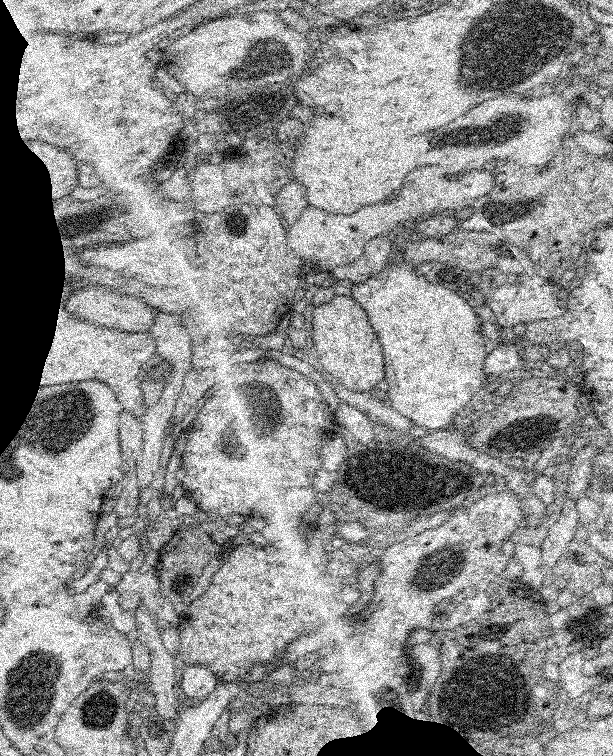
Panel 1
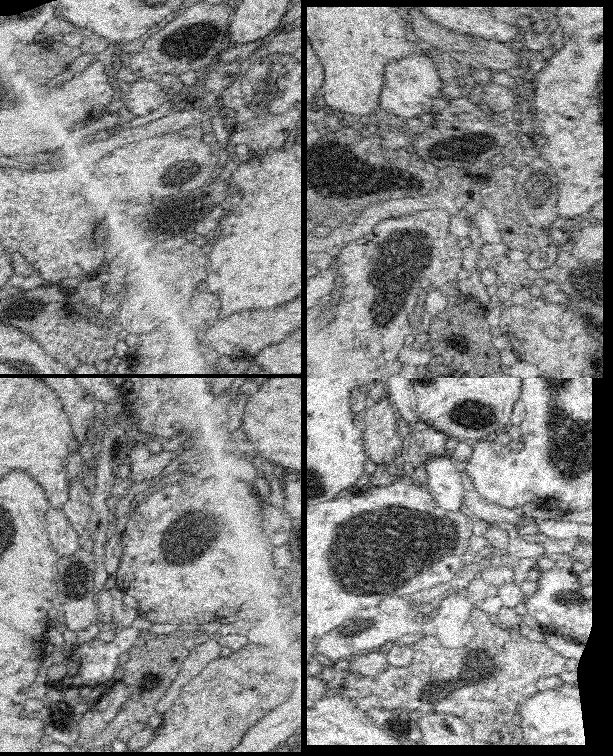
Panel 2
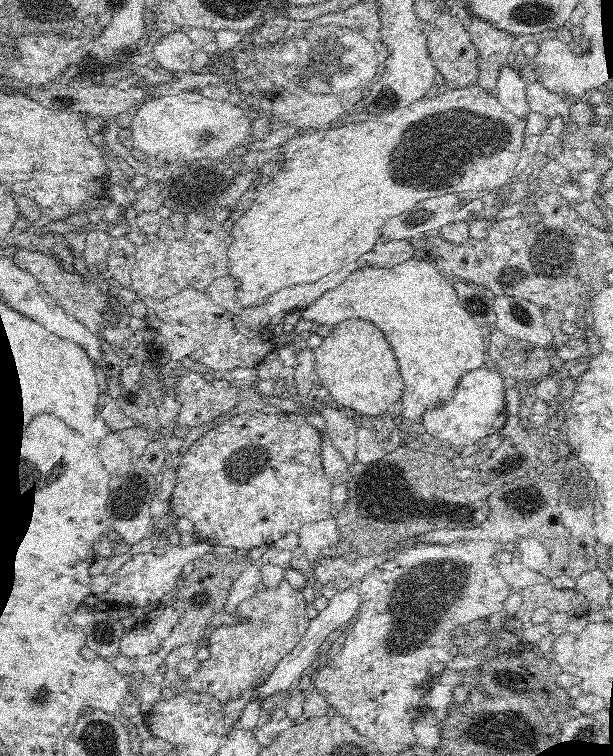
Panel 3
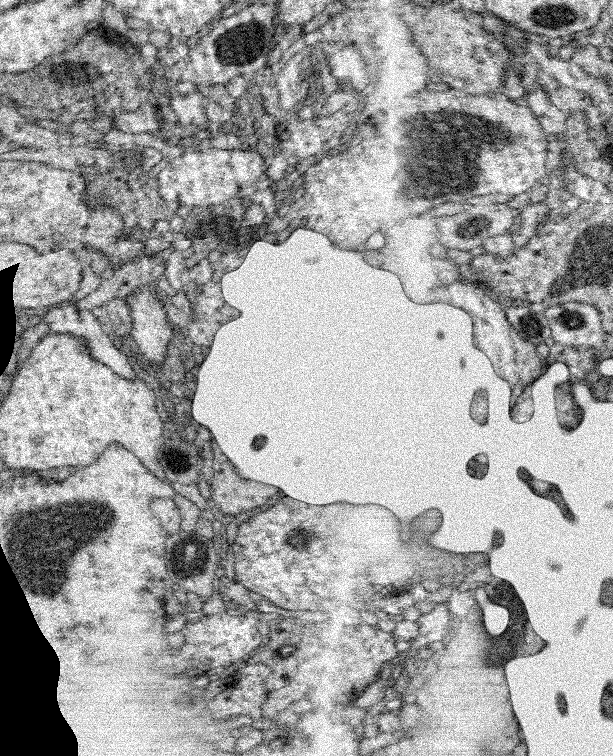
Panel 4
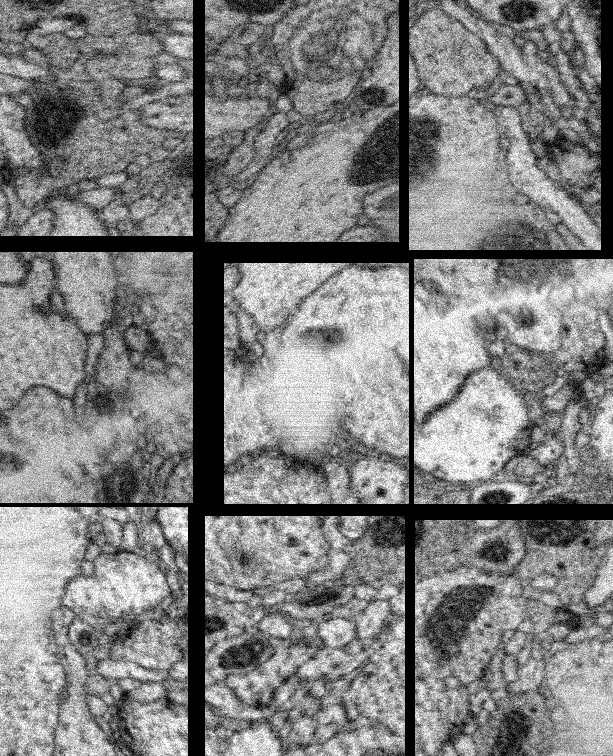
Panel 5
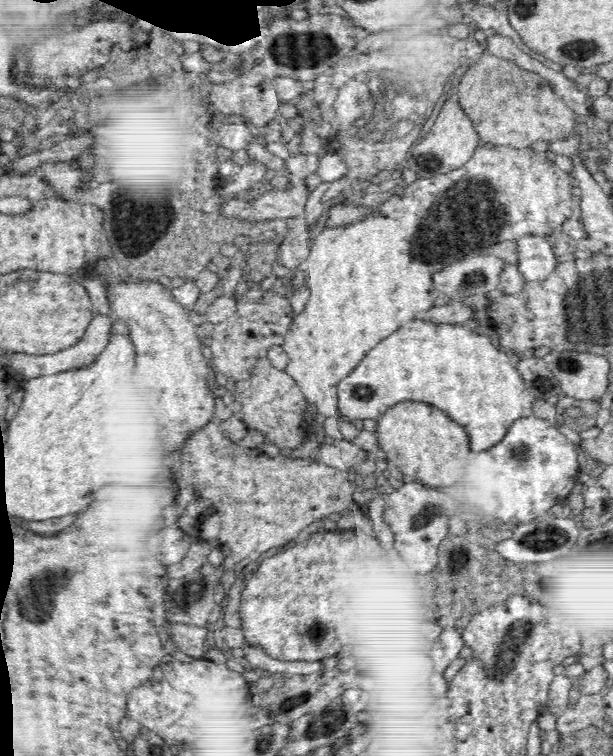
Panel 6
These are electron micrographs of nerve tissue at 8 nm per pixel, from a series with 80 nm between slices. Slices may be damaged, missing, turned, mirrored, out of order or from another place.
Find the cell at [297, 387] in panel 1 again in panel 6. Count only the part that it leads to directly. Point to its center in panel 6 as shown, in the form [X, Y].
[326, 595]

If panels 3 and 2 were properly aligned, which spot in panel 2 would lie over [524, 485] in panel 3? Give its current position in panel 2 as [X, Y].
[486, 171]

